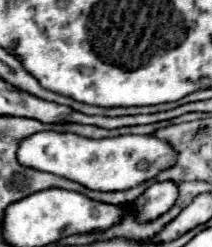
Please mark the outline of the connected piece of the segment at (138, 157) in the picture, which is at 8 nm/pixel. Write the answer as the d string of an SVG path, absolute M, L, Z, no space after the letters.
M38 132L20 142L18 162L22 166L50 172L68 180L74 180L90 190L128 190L144 180L154 178L160 170L170 168L176 160L176 152L170 144L156 136L116 136L102 140L88 140L76 134Z

